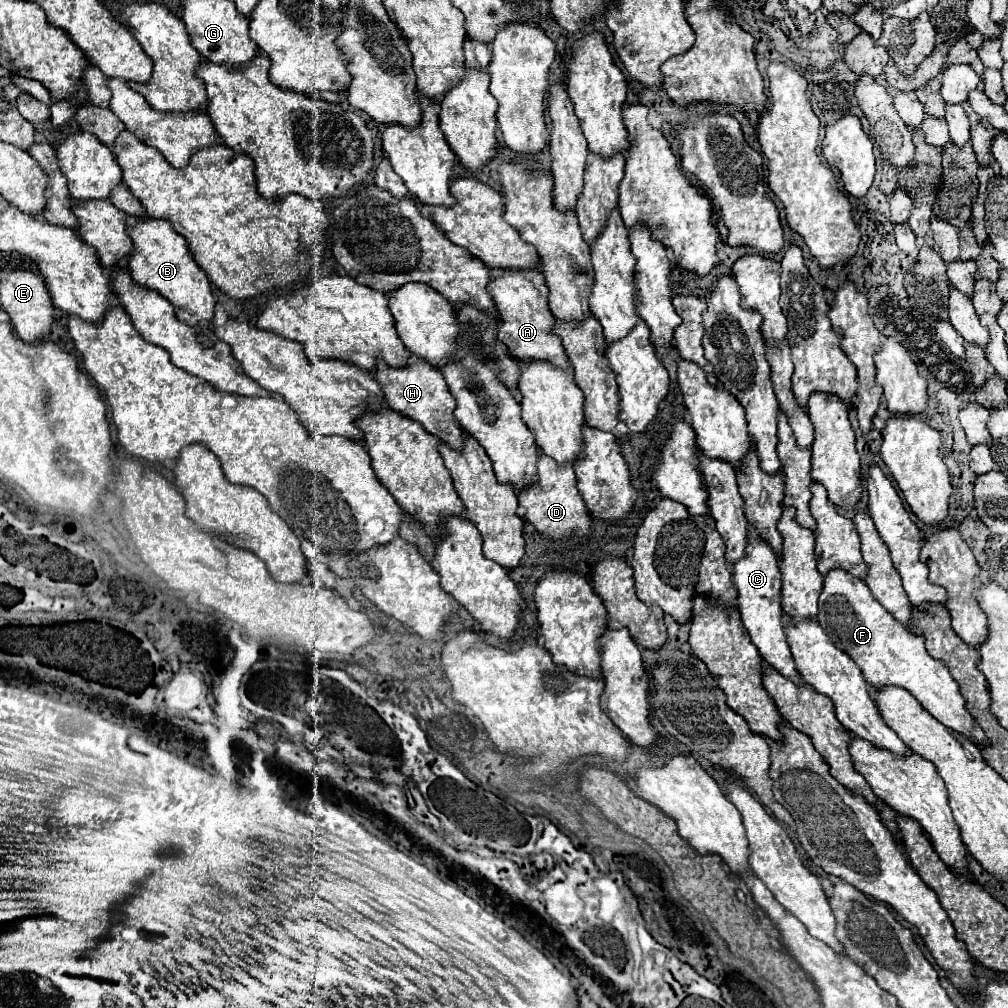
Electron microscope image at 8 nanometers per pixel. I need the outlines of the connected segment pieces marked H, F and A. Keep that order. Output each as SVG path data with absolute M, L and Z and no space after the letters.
M412 356L406 366L398 366L398 368L392 368L380 360L376 364L374 378L380 384L380 388L384 392L384 400L392 410L420 422L424 426L424 430L438 436L442 442L450 444L452 448L462 446L462 442L460 442L462 430L460 430L460 424L456 422L456 418L452 414L456 402L454 402L454 398L448 390L448 384L446 384L446 380L438 368L424 362L420 356Z
M832 568L824 576L824 588L818 602L818 622L834 644L858 664L864 678L872 686L882 688L894 684L906 688L942 724L968 736L976 746L988 744L984 732L974 724L972 716L964 708L964 698L958 692L958 684L950 676L946 664L928 654L922 634L910 632L872 598L864 580L844 572L842 568Z
M490 268L488 292L496 304L500 324L498 338L508 346L510 354L520 360L550 360L556 366L568 366L568 356L562 342L552 332L552 312L548 308L548 288L538 270L508 270Z

